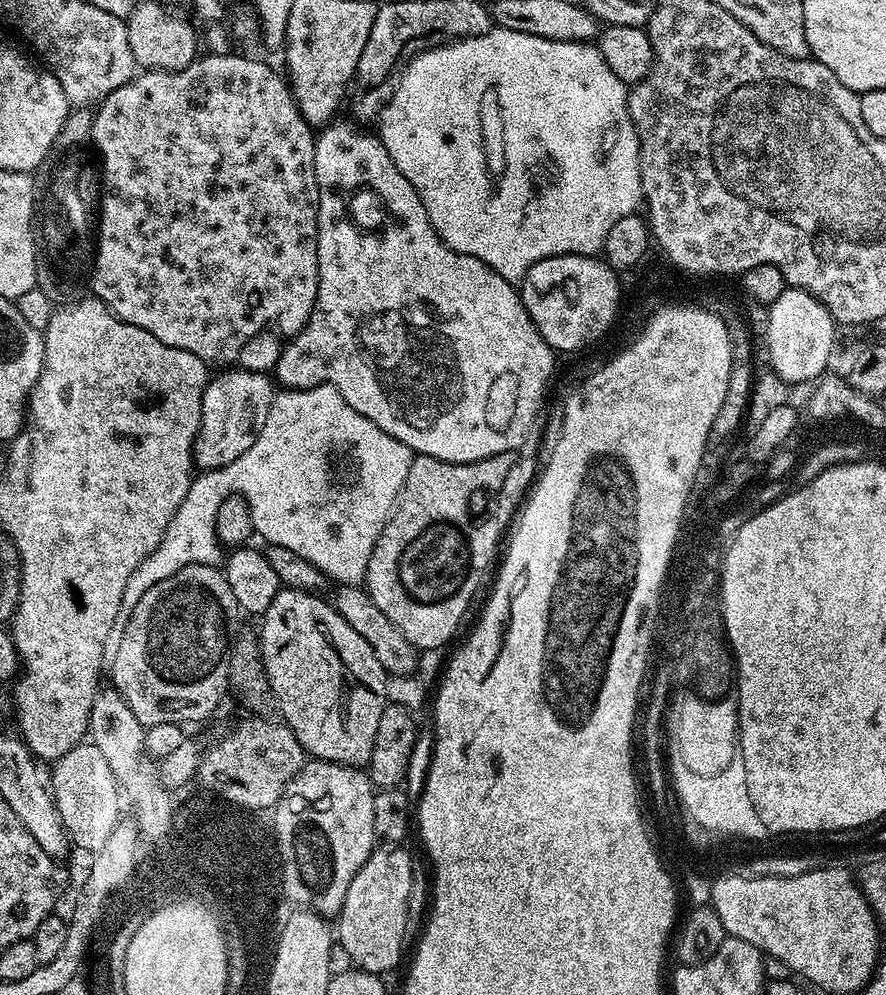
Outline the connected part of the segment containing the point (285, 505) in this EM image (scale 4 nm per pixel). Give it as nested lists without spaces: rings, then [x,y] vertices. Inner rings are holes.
[[[333,384],[309,392],[273,395],[270,414],[266,414],[266,426],[262,426],[258,438],[254,438],[254,446],[250,446],[246,454],[234,458],[234,462],[201,471],[193,479],[186,498],[182,498],[182,506],[178,506],[170,526],[166,526],[162,542],[154,554],[150,554],[150,558],[146,558],[142,566],[130,574],[130,582],[126,582],[126,590],[122,590],[122,606],[118,606],[114,626],[110,626],[110,634],[106,638],[105,657],[118,654],[126,622],[134,606],[138,606],[138,598],[142,598],[150,586],[158,586],[158,582],[170,578],[170,574],[178,574],[178,570],[191,564],[215,561],[216,552],[211,544],[214,544],[216,535],[216,515],[218,506],[222,506],[228,496],[244,497],[250,506],[255,535],[261,536],[265,545],[285,544],[307,562],[309,569],[316,571],[317,568],[322,575],[337,580],[337,585],[367,585],[374,550],[378,550],[382,530],[402,498],[413,455],[406,442],[378,426],[370,414],[362,414],[362,410],[350,403],[341,388],[335,388]]]

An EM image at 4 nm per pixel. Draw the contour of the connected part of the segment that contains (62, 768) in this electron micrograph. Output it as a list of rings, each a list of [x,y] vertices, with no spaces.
[[[81,742],[76,745],[74,750],[70,750],[66,755],[51,765],[52,782],[50,780],[50,791],[57,812],[61,816],[61,822],[68,833],[71,843],[77,848],[85,848],[88,854],[95,854],[100,847],[106,843],[111,831],[122,819],[122,795],[120,794],[116,779],[114,778],[114,770],[110,770],[110,766],[106,763],[106,757],[98,751],[98,746],[94,746],[90,742]]]

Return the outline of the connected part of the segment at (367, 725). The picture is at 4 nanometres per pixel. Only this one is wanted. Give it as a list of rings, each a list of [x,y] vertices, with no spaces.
[[[300,586],[281,587],[280,592],[274,594],[274,602],[270,602],[270,606],[265,610],[264,615],[259,617],[258,624],[260,624],[260,636],[258,635],[260,657],[266,670],[271,699],[273,701],[275,699],[280,700],[280,708],[284,711],[283,723],[288,726],[291,734],[294,734],[294,737],[297,738],[305,757],[309,760],[321,760],[322,762],[337,764],[343,768],[349,768],[351,772],[367,773],[370,762],[373,761],[374,738],[377,733],[378,722],[382,717],[388,699],[386,673],[377,655],[374,654],[373,647],[362,638],[361,634],[352,629],[341,616],[337,615],[327,603],[324,605],[318,597],[303,592]]]

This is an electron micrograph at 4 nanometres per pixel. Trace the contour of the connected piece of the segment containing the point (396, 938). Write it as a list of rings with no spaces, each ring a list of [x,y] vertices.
[[[407,847],[377,848],[354,874],[346,902],[338,917],[338,942],[362,972],[385,974],[404,952],[404,931],[408,928],[408,899],[412,896],[412,856]]]

